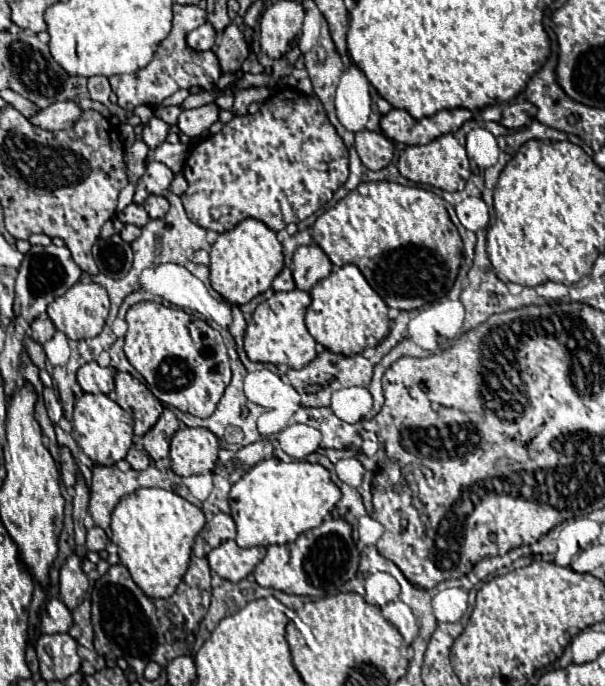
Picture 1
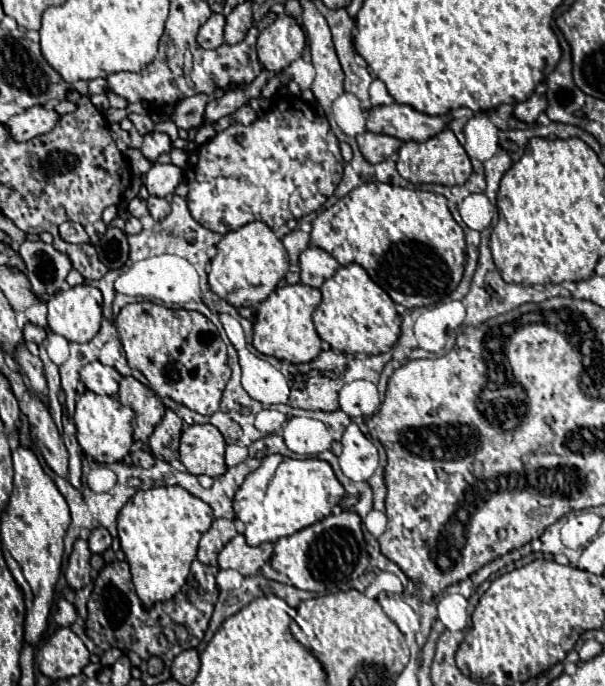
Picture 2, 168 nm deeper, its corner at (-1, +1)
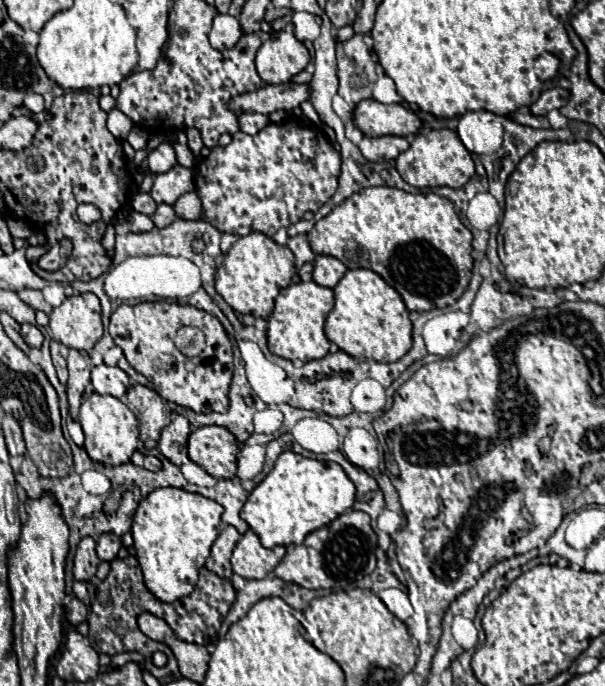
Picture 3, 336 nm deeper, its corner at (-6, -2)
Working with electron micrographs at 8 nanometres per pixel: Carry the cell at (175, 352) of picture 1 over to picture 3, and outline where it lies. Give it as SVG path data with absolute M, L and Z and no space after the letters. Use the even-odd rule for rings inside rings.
M156 300L156 302L142 302L142 304L122 304L110 318L110 328L108 328L110 336L114 338L114 342L124 350L126 360L130 362L130 366L144 374L152 384L154 390L168 402L186 406L194 412L226 412L228 410L228 386L232 380L232 372L234 372L234 364L232 364L232 344L220 324L220 320L204 310L198 310L194 306L178 306L178 304L170 304L168 300ZM182 326L196 326L204 332L206 336L206 348L194 356L188 358L182 352L178 352L178 348L174 346L174 336L176 330Z

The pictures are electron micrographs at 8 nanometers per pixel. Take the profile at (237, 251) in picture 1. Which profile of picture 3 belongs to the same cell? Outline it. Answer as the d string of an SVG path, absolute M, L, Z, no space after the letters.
M250 232L238 238L228 254L224 254L224 260L216 272L216 292L236 312L252 314L256 318L268 318L274 308L276 296L292 282L292 276L296 272L294 254L288 246L276 244L262 232Z

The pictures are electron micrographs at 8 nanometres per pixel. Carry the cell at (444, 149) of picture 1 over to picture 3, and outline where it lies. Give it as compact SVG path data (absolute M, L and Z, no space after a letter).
M424 128L420 134L416 134L410 148L396 158L396 168L400 176L410 186L416 186L416 188L434 188L434 186L462 188L476 172L470 152L466 150L458 134L450 128L442 128L442 130Z

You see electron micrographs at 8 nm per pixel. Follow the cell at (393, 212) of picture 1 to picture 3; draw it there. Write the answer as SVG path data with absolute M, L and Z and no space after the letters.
M390 186L364 188L352 194L344 204L336 206L328 216L318 220L308 232L308 242L314 254L338 258L346 268L370 268L382 276L404 300L408 310L432 310L452 306L466 290L472 272L472 234L460 222L450 200L432 192L404 192Z

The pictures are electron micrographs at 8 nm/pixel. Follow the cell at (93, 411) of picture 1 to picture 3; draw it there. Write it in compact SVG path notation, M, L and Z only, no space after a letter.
M94 392L88 400L82 402L78 422L86 436L84 448L94 462L102 462L102 464L110 464L110 466L130 462L130 456L136 452L136 446L138 446L140 424L138 424L136 414L126 404L122 404L114 396L102 396L102 394Z

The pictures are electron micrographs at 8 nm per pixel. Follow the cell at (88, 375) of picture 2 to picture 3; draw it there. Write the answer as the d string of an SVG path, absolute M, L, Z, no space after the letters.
M100 364L92 368L92 386L98 394L110 394L114 398L124 398L130 388L130 378L118 366Z

